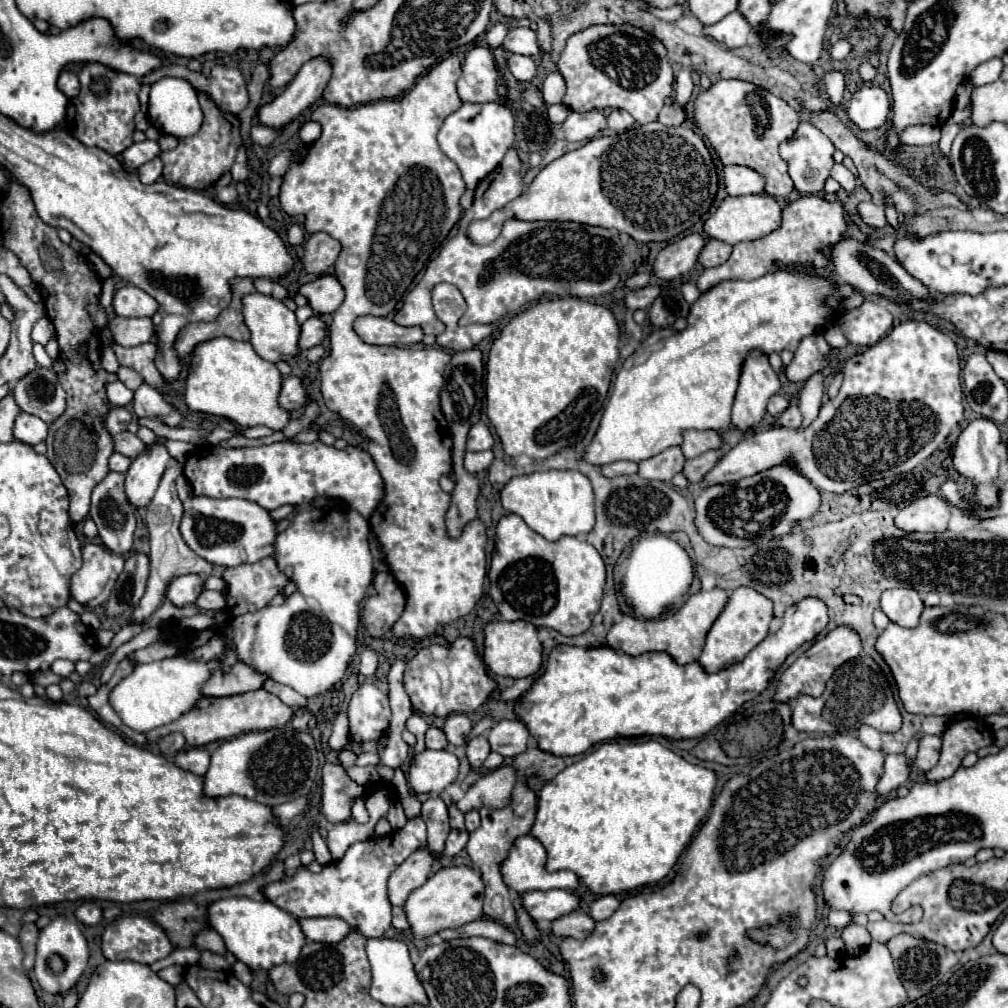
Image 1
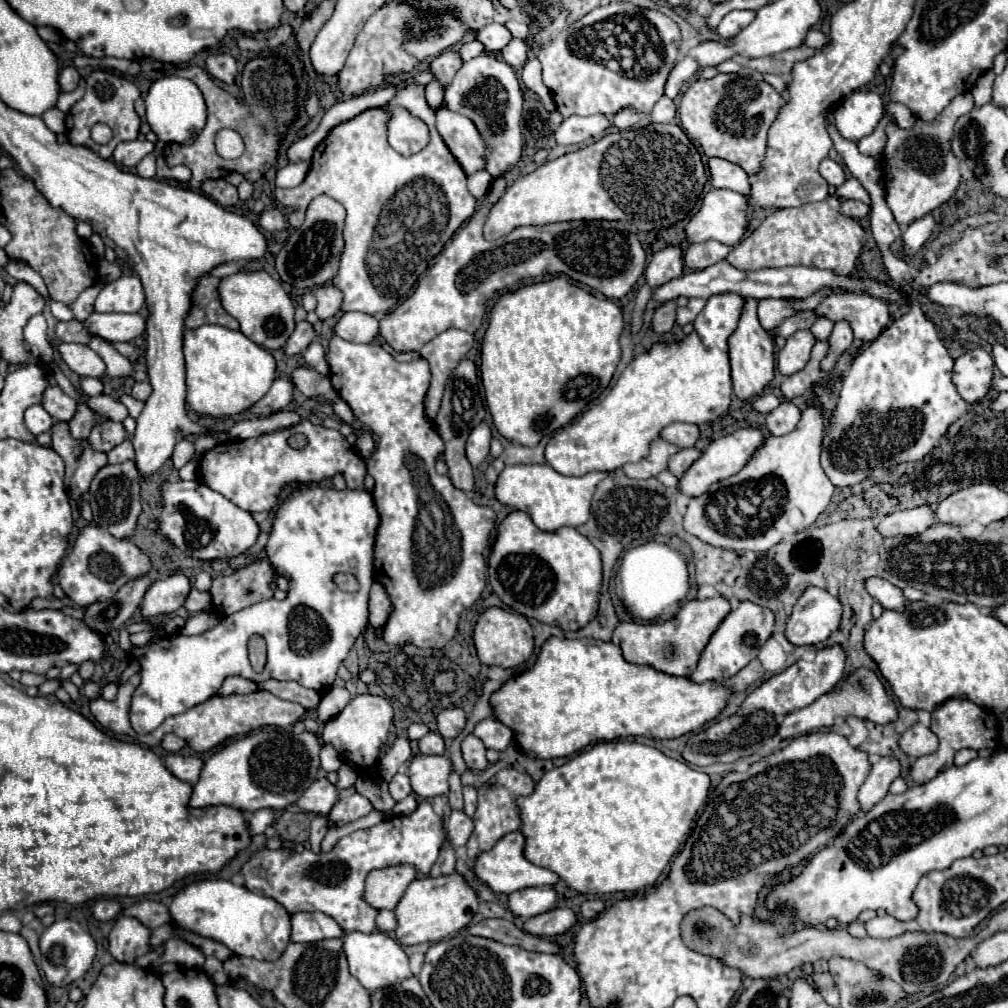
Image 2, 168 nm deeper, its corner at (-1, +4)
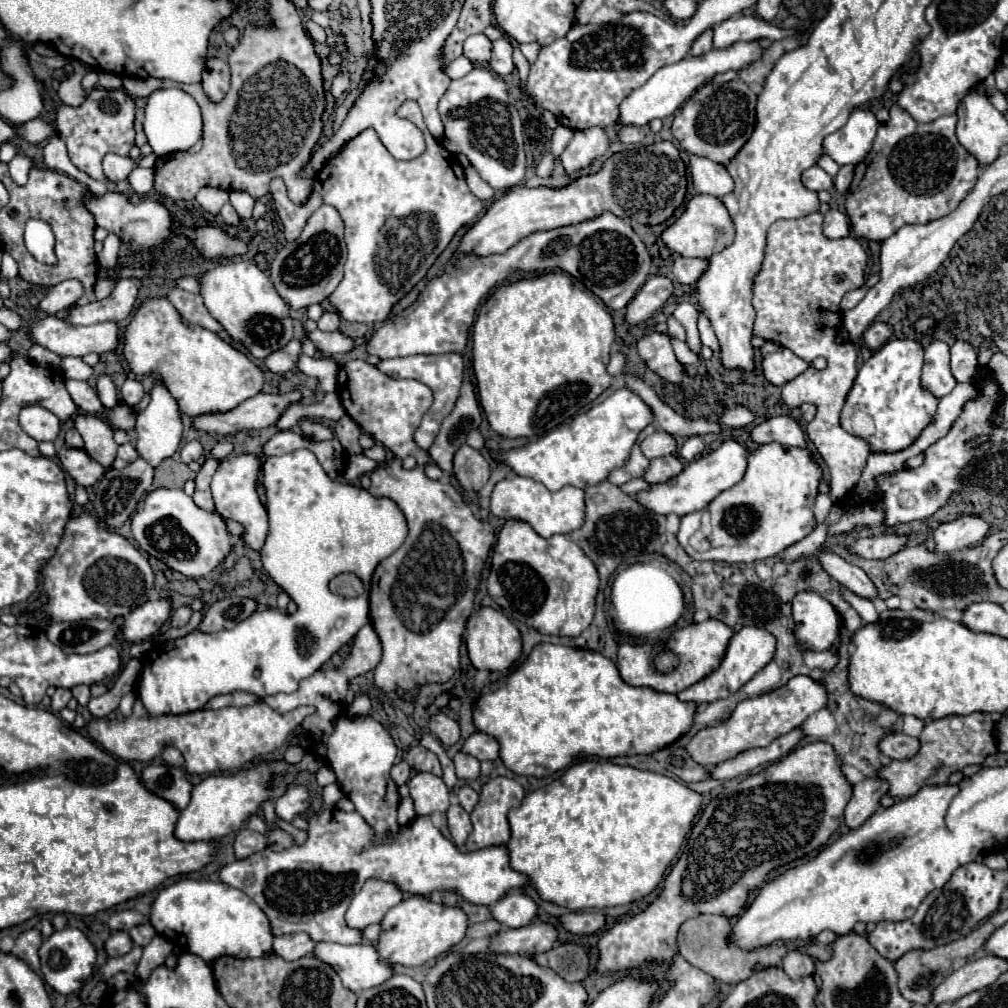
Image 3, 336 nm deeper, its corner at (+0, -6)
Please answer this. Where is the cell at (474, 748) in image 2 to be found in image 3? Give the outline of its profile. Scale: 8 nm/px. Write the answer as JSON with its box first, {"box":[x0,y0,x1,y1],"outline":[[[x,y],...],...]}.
{"box":[454,752,480,780],"outline":[[[458,752],[454,756],[454,766],[456,766],[458,778],[464,778],[464,780],[476,780],[476,778],[480,778],[480,760],[474,758],[474,756],[470,756],[470,754]]]}

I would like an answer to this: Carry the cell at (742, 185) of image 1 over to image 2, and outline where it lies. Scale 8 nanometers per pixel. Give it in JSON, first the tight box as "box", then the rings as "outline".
{"box":[707,158,751,194],"outline":[[[709,158],[707,170],[711,174],[711,186],[713,188],[727,188],[727,190],[735,190],[739,194],[747,194],[751,190],[745,170],[733,162],[729,162],[729,160]]]}

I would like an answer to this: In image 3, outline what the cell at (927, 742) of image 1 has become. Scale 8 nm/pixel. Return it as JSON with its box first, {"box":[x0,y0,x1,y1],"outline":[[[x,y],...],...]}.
{"box":[880,732,920,760],"outline":[[[900,732],[888,734],[882,742],[880,742],[880,752],[890,758],[890,760],[910,760],[918,754],[920,750],[920,740],[918,738],[910,738],[904,736]]]}

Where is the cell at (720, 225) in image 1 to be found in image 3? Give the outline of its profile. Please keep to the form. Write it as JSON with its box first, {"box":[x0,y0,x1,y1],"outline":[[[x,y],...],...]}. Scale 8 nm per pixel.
{"box":[662,194,734,258],"outline":[[[696,194],[692,200],[688,200],[684,214],[662,232],[664,244],[682,256],[696,256],[696,258],[710,258],[718,252],[722,252],[730,242],[734,242],[734,222],[722,204],[720,198],[716,196],[706,196],[706,194]]]}

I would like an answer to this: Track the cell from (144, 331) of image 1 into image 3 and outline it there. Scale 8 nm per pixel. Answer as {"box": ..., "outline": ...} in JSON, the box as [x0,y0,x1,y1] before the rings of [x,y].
{"box":[28,316,118,356],"outline":[[[48,316],[34,322],[28,336],[44,348],[58,352],[60,356],[84,356],[90,352],[104,354],[114,352],[118,346],[118,326],[114,322],[102,322],[92,326],[74,326],[56,316]]]}

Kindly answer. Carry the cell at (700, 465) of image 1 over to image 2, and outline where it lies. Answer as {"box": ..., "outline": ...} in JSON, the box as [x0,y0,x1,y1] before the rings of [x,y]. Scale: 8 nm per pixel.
{"box":[667,448,701,478],"outline":[[[683,448],[683,450],[679,450],[675,456],[671,456],[667,470],[679,478],[679,476],[683,476],[683,472],[685,472],[699,456],[701,456],[701,452],[699,452],[697,448]]]}

